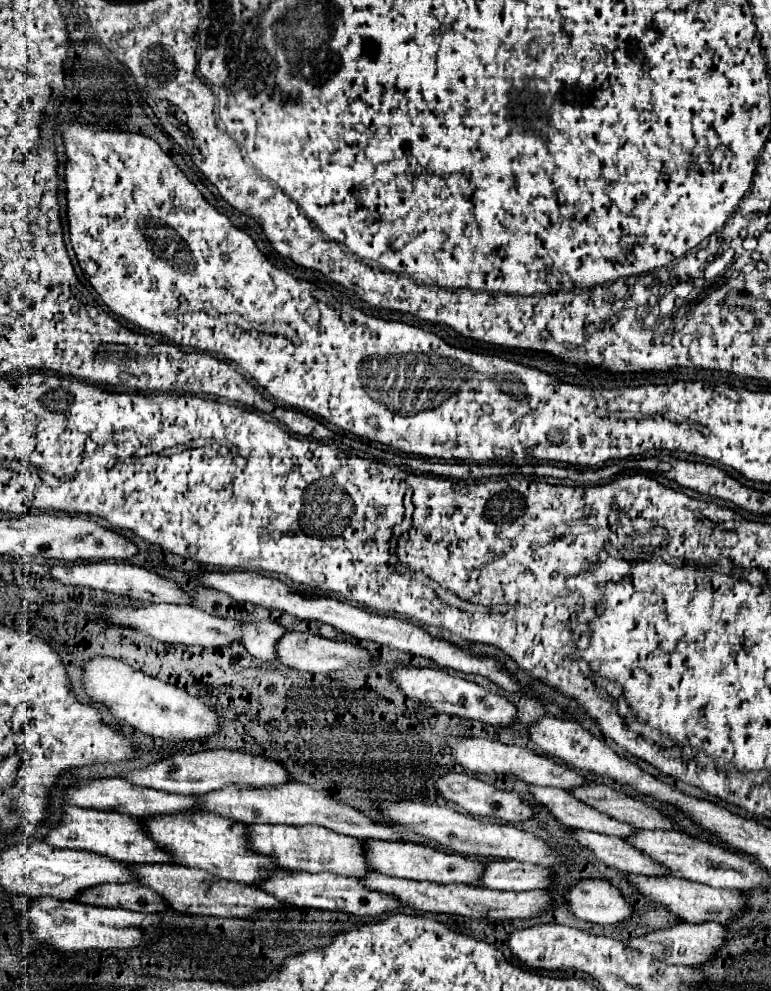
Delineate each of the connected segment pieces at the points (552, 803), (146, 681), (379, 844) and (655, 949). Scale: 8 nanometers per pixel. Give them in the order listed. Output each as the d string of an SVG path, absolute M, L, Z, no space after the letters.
M534 784L528 788L534 802L546 812L550 812L564 826L602 832L618 838L624 838L634 830L630 824L618 822L602 812L596 812L588 804L582 804L580 800L572 798L566 790L552 788L552 786L534 786Z
M110 656L88 658L82 666L82 684L90 700L104 704L116 720L144 734L166 740L196 740L196 738L204 740L210 734L218 732L216 714L208 706L204 706L198 698L188 696L184 690L176 686L150 678L116 658Z
M368 840L368 860L372 860L372 868L382 874L408 878L408 880L430 880L438 884L470 884L474 886L482 874L482 862L464 858L462 854L448 854L436 848L416 844L416 842L386 842L386 840Z
M674 922L668 924L664 928L658 928L650 934L638 936L638 938L630 938L626 942L626 948L656 956L658 960L664 960L668 964L682 964L682 966L696 966L696 964L704 964L714 950L722 944L724 938L724 928L718 922L704 922L704 924L690 924L690 922Z

